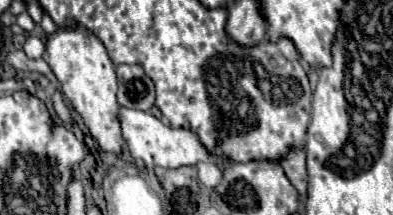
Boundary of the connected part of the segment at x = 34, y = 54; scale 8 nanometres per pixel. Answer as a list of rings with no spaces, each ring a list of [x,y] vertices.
[[[29,36],[23,44],[23,50],[29,58],[41,58],[41,54],[45,54],[45,44],[43,44],[43,40]]]

